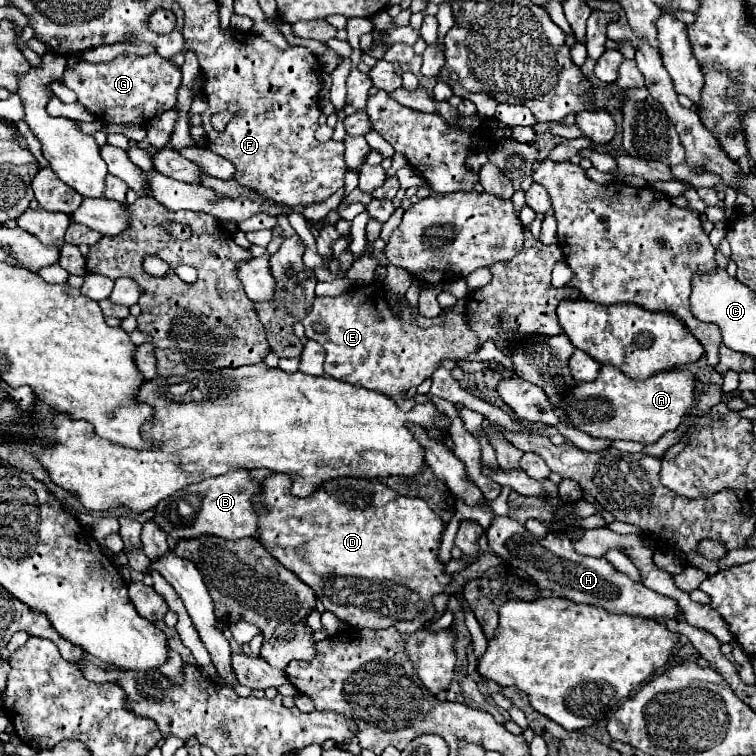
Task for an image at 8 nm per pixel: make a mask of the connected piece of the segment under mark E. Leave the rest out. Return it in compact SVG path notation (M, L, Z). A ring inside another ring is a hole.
M365 285L339 297L317 297L311 311L303 319L307 339L315 339L327 351L325 375L351 385L381 391L397 399L409 387L415 387L431 377L439 361L467 359L475 353L477 339L467 327L463 315L449 313L445 327L421 329L417 327L409 305L401 315L393 315L385 293L375 289L377 285ZM313 321L325 325L325 331L317 335Z

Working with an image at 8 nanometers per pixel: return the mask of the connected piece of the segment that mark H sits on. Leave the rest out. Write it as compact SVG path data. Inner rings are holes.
M493 517L489 529L485 531L489 539L489 549L501 557L505 563L523 569L539 589L549 589L557 597L565 597L573 603L597 605L609 613L643 615L651 619L673 619L679 615L677 601L663 597L643 583L631 581L625 573L617 571L605 557L585 557L573 549L573 543L565 533L547 533L545 537L533 537L521 523L511 517Z

